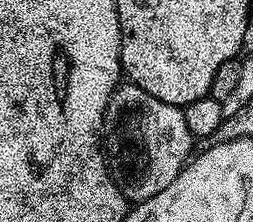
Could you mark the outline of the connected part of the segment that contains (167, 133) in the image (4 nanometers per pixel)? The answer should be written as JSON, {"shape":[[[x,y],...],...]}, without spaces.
{"shape":[[[122,83],[115,89],[100,132],[110,178],[130,203],[147,201],[164,191],[180,175],[192,156],[190,148],[196,145],[184,120],[183,106],[164,103],[133,83]]]}

